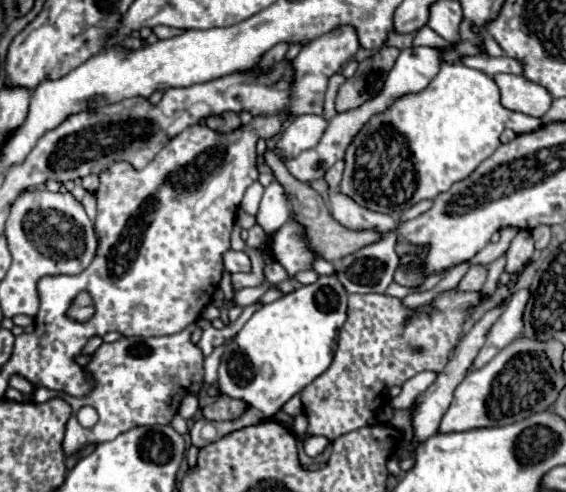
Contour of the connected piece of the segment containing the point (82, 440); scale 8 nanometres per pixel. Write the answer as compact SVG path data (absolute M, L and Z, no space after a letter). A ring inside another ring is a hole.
M188 325L184 331L164 337L122 337L116 343L102 343L102 347L94 353L92 363L86 365L86 371L94 377L96 387L90 395L76 399L62 391L52 391L46 387L38 387L34 391L36 403L46 403L54 397L64 399L72 407L72 417L66 427L64 437L64 453L76 453L88 443L104 443L112 441L116 435L138 427L138 425L166 425L174 417L180 407L182 397L188 393L198 393L204 385L204 367L202 367L202 351L190 341L196 325ZM90 405L98 411L98 423L90 429L84 429L76 413L80 407Z

